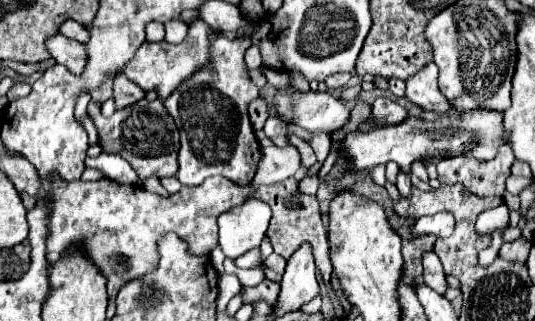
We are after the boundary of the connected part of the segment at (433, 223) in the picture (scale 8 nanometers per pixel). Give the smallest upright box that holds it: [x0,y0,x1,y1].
[412,212,454,238]

